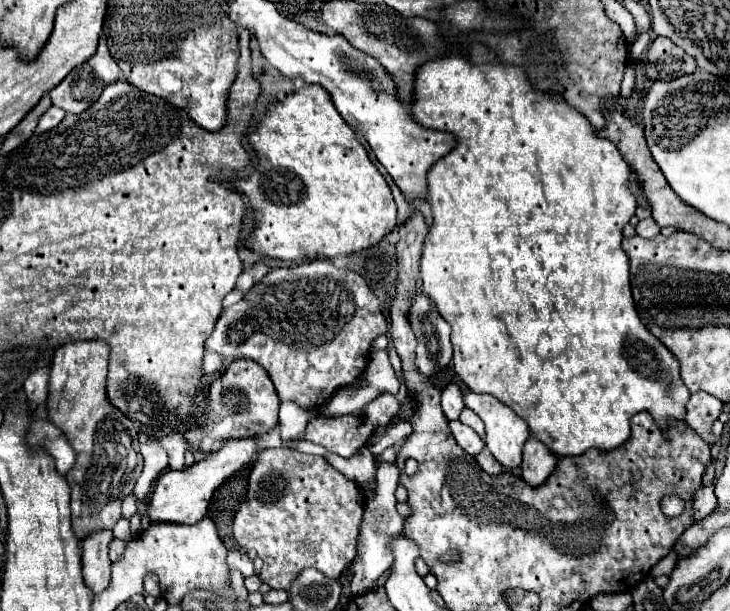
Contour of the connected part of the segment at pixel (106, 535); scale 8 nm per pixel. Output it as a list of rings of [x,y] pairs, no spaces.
[[[98,529],[92,535],[82,539],[82,571],[84,571],[84,581],[88,587],[98,593],[106,589],[110,581],[110,557],[108,557],[108,545],[114,539],[112,531]]]

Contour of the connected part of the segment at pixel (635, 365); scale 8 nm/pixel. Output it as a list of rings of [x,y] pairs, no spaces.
[[[458,1],[450,7],[444,7],[440,15],[446,25],[446,31],[442,31],[442,39],[452,47],[452,51],[418,67],[414,77],[414,101],[410,115],[418,125],[434,131],[446,131],[456,139],[454,149],[442,159],[438,159],[428,171],[428,201],[432,205],[434,223],[424,241],[424,265],[420,265],[424,293],[430,295],[430,299],[436,303],[438,313],[452,327],[450,339],[454,347],[454,373],[472,391],[490,393],[502,403],[506,403],[520,417],[524,417],[530,427],[530,433],[556,455],[582,455],[592,447],[602,451],[616,449],[630,437],[630,417],[644,409],[652,413],[652,417],[658,421],[662,429],[666,429],[666,419],[684,419],[684,405],[690,397],[690,391],[680,379],[680,365],[674,359],[674,355],[670,355],[670,351],[654,335],[650,335],[650,331],[642,325],[636,313],[630,291],[630,263],[628,255],[620,247],[622,227],[630,221],[630,217],[636,211],[636,197],[630,191],[632,169],[618,153],[618,147],[614,147],[614,143],[596,135],[596,129],[586,119],[586,115],[574,109],[560,93],[538,89],[536,83],[532,83],[528,77],[528,67],[538,65],[542,57],[550,55],[554,39],[550,37],[550,33],[534,37],[528,49],[522,51],[522,59],[526,61],[524,65],[472,63],[460,49],[454,47],[460,45],[460,35],[464,35],[470,29],[480,29],[484,33],[508,37],[526,31],[526,21],[518,15],[490,11],[482,5],[482,1]]]

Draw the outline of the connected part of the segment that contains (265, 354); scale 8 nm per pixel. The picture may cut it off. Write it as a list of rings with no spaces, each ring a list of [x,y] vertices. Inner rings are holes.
[[[318,259],[292,269],[272,269],[270,275],[256,283],[242,301],[220,315],[214,333],[206,339],[206,349],[220,353],[222,357],[254,359],[258,365],[266,367],[280,401],[294,401],[304,409],[312,409],[322,407],[340,387],[352,385],[364,375],[372,341],[386,331],[388,321],[380,311],[378,297],[366,281],[350,269],[334,267],[330,259]],[[338,319],[348,319],[340,331]]]

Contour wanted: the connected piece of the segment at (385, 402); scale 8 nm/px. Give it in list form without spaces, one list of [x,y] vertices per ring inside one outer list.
[[[382,393],[374,401],[370,401],[364,407],[364,411],[358,413],[358,415],[342,415],[342,417],[322,417],[322,415],[318,415],[318,417],[312,417],[310,423],[308,423],[308,427],[306,427],[304,439],[312,441],[316,445],[322,445],[322,447],[326,447],[332,453],[340,453],[344,457],[350,457],[350,455],[354,455],[358,449],[362,449],[368,443],[370,433],[374,429],[384,427],[384,425],[390,423],[390,419],[398,413],[398,407],[400,405],[398,405],[398,401],[396,401],[394,395]]]

